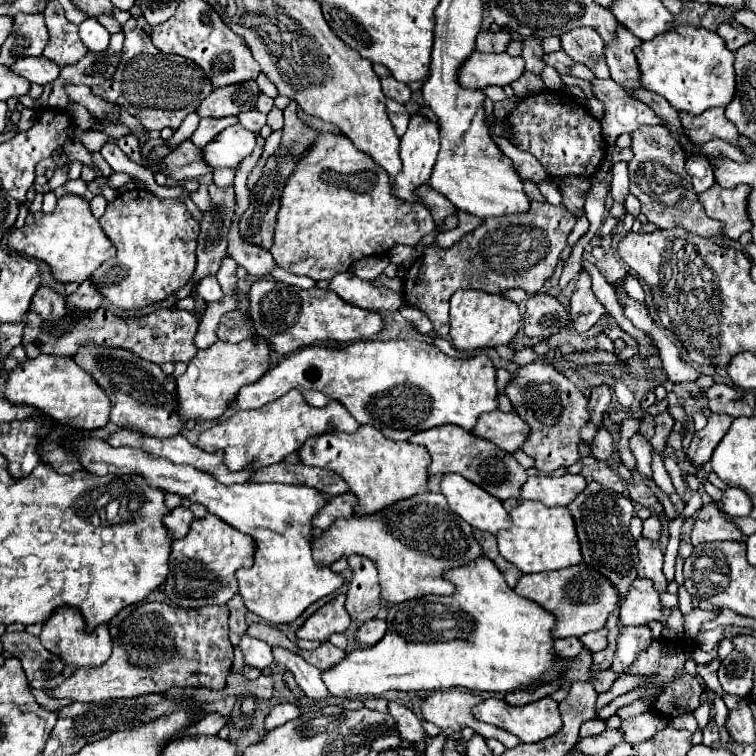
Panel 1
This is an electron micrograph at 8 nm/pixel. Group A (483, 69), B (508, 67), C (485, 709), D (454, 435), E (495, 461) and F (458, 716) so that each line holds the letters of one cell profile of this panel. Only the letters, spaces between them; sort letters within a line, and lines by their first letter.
A B
C
D E
F

